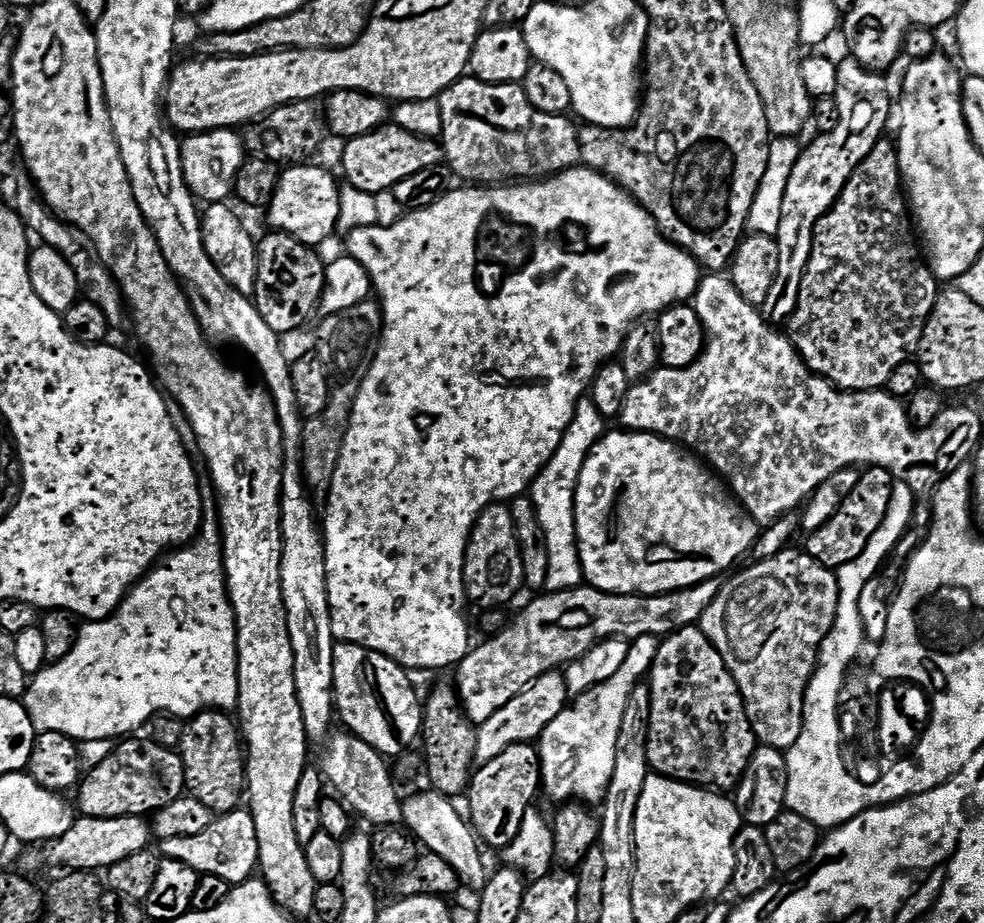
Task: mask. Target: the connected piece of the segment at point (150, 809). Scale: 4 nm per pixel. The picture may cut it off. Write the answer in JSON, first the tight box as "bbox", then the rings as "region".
{"bbox":[78,738,185,818],"region":[[[124,738],[117,743],[110,758],[87,769],[78,785],[79,792],[79,811],[90,818],[148,818],[185,795],[184,763],[179,751],[158,746],[152,740]]]}

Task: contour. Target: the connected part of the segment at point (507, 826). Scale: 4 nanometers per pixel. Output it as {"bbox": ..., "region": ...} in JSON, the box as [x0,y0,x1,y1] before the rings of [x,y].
{"bbox":[466,743,541,850],"region":[[[531,743],[511,745],[492,761],[479,765],[472,773],[472,783],[466,793],[466,812],[477,837],[487,847],[489,844],[497,850],[510,846],[518,838],[523,818],[533,807],[532,799],[541,788],[540,754]]]}

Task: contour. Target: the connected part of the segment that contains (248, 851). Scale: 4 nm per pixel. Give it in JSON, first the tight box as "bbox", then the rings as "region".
{"bbox":[158,806,260,886],"region":[[[244,806],[217,815],[212,824],[206,826],[206,830],[202,830],[202,834],[190,834],[182,838],[159,841],[158,851],[161,857],[182,862],[205,876],[222,878],[230,886],[253,879],[260,863],[254,818],[251,811]]]}

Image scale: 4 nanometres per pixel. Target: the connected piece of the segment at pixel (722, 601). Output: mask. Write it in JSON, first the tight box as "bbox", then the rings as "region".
{"bbox":[698,550,840,750],"region":[[[785,550],[768,560],[753,563],[753,568],[745,572],[737,571],[737,576],[721,587],[714,602],[710,602],[698,621],[706,638],[710,638],[718,654],[722,654],[742,694],[757,741],[761,745],[781,750],[792,748],[794,742],[798,742],[798,734],[802,734],[806,690],[816,672],[822,642],[836,621],[840,601],[837,573],[824,564],[817,564],[807,551],[792,551]]]}

